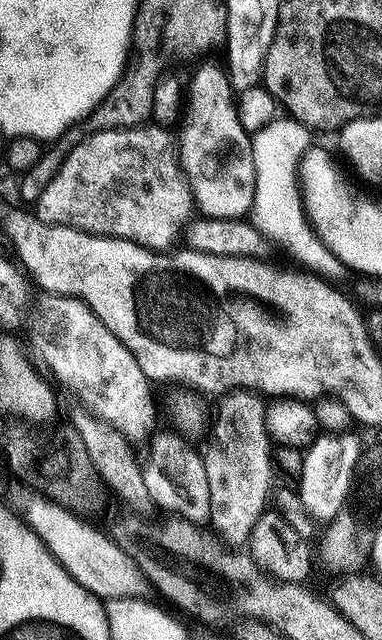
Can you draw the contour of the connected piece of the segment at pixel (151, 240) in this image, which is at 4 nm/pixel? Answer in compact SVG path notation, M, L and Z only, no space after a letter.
M147 124L136 126L130 130L96 130L90 135L92 138L84 137L79 145L58 163L53 180L49 185L38 191L37 199L39 198L39 203L33 208L33 214L40 221L50 226L71 226L75 230L83 230L87 234L100 234L103 238L123 238L126 241L135 242L138 246L146 246L147 249L156 252L170 251L176 245L176 243L174 244L175 237L178 234L180 237L181 231L192 221L193 203L191 192L181 177L177 157L177 142L172 131L171 134L169 131L171 130L164 128L162 125Z

